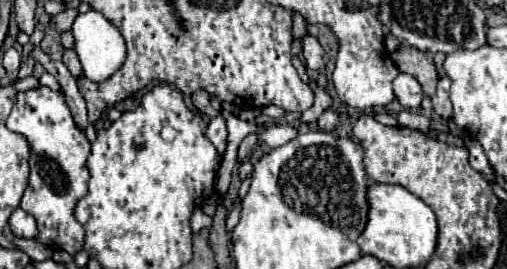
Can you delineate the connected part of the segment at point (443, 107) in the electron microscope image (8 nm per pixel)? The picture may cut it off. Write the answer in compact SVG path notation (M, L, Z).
M443 76L443 78L439 80L439 84L437 84L435 96L431 98L433 110L435 110L441 118L445 118L445 120L453 118L453 108L451 108L451 100L449 100L449 86L451 86L451 80L449 80L447 76Z

